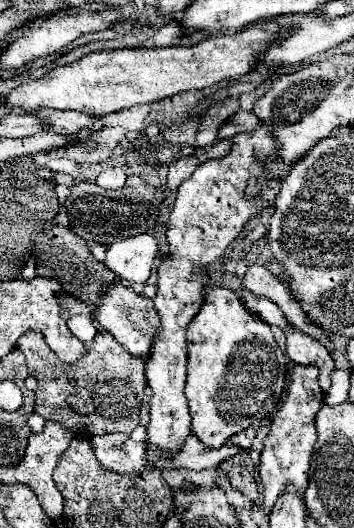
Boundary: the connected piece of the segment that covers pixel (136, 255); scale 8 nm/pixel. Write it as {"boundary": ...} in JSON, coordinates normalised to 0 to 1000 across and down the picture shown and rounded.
{"boundary":[[[401,441],[316,464],[299,475],[299,506],[373,540],[407,540],[446,487],[446,453],[429,441]]]}

